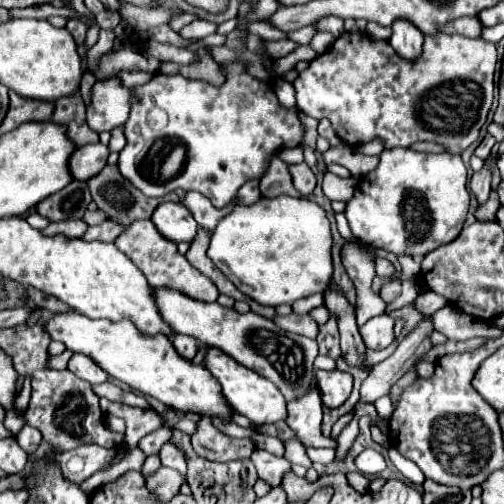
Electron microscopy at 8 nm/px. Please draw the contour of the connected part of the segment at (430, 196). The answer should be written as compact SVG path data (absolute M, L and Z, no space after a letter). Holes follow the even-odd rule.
M395 148L381 152L379 166L361 178L355 196L347 202L345 216L355 238L397 256L425 256L459 236L469 200L467 168L461 156ZM417 210L425 210L429 218L417 218Z

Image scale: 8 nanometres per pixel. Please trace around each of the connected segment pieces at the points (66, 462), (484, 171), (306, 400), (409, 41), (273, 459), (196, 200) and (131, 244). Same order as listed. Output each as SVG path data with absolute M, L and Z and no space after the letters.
M79 446L55 456L55 464L59 466L61 474L75 484L81 484L91 474L105 470L115 462L119 462L117 452L105 450L101 446Z
M499 154L489 156L487 164L485 164L479 172L475 172L473 178L471 178L471 182L469 182L471 192L477 196L479 204L483 204L483 202L489 198L489 192L491 192L491 176L493 176L493 170L491 170L491 168L495 166L497 158L499 158Z
M311 388L303 398L287 404L287 426L303 446L313 448L335 448L337 442L323 438L321 434L321 396Z
M395 20L391 24L391 38L389 44L393 46L393 50L403 56L403 58L417 58L421 54L421 44L423 44L423 32L417 26L411 26L411 22L405 20Z
M255 450L251 454L251 460L257 468L257 476L261 480L265 480L267 484L271 486L277 486L281 484L281 476L291 470L291 464L285 460L285 458L279 458L279 456L273 456L271 452L267 450Z
M187 192L183 204L189 206L191 214L197 218L197 224L199 224L201 228L209 230L209 232L217 226L219 216L225 216L227 210L229 210L229 206L225 206L223 210L217 210L217 208L209 202L209 198L203 196L203 194L199 194L199 192Z
M141 220L141 222L135 222L129 228L125 228L123 234L119 234L115 238L115 246L133 260L133 264L145 274L145 278L149 280L149 284L153 288L175 288L201 302L217 300L219 292L215 290L215 284L207 276L203 276L199 270L195 270L187 262L187 258L177 252L177 244L163 238L151 220Z

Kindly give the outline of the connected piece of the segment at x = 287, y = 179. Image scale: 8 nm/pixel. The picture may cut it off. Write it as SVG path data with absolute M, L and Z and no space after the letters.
M277 156L271 158L269 168L265 170L259 188L261 188L261 194L265 198L275 198L275 196L281 196L281 194L301 198L301 194L295 190L293 182L291 182L291 174L287 170L287 164L283 160L279 160Z

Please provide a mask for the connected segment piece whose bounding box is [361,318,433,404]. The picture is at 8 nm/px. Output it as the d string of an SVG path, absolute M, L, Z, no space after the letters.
M423 318L423 322L397 346L397 350L387 360L373 366L369 370L367 380L361 386L361 402L373 404L377 398L389 394L391 386L415 364L415 360L429 352L431 332L431 318Z

